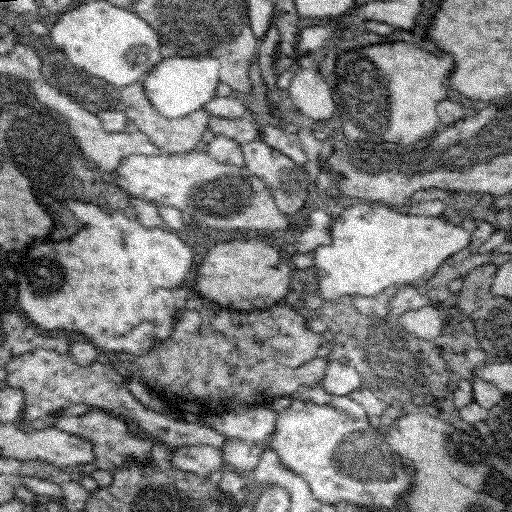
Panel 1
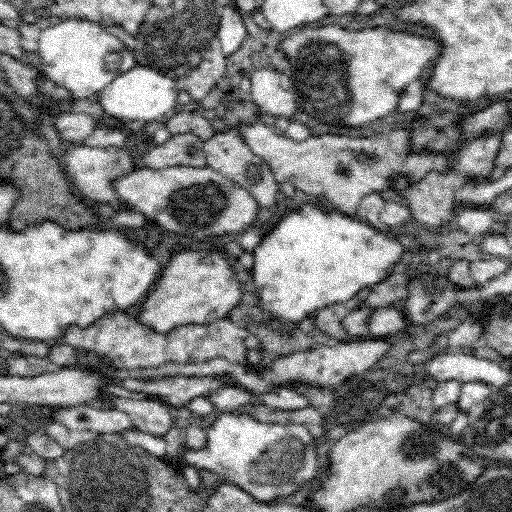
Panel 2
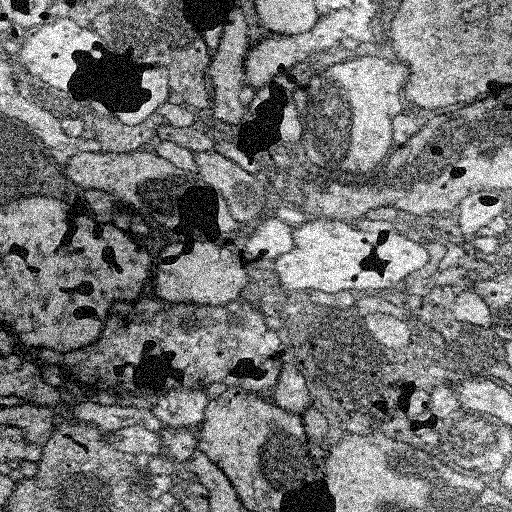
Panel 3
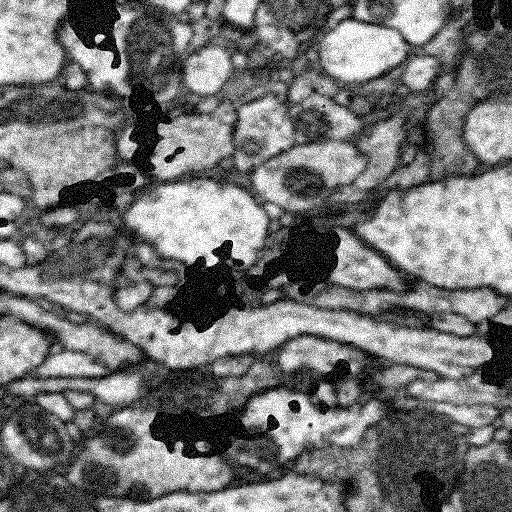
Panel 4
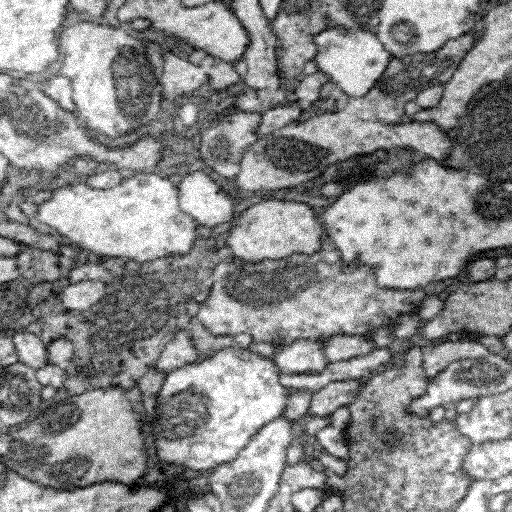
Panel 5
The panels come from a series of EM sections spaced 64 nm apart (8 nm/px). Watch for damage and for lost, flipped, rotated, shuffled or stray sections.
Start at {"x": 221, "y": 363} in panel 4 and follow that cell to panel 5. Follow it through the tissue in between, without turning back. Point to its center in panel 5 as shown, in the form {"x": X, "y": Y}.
{"x": 179, "y": 352}

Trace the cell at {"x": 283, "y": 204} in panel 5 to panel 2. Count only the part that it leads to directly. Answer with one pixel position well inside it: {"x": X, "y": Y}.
{"x": 193, "y": 287}

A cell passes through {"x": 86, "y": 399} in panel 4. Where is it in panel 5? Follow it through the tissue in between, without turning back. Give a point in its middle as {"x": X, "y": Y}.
{"x": 61, "y": 351}

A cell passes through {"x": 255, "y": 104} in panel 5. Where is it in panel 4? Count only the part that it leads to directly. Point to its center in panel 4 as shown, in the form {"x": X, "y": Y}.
{"x": 309, "y": 83}

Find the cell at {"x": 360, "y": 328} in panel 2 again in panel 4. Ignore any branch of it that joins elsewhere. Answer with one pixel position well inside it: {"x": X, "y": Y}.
{"x": 160, "y": 297}

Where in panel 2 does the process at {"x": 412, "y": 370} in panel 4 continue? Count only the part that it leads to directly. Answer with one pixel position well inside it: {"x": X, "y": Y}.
{"x": 150, "y": 417}

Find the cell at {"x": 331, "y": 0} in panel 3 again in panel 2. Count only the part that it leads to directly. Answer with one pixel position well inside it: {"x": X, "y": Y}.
{"x": 341, "y": 4}

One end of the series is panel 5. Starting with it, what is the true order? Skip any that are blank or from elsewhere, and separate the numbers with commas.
5, 3, 1, 2, 4

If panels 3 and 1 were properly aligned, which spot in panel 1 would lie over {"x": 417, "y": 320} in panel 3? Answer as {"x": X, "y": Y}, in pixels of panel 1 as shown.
{"x": 452, "y": 307}

